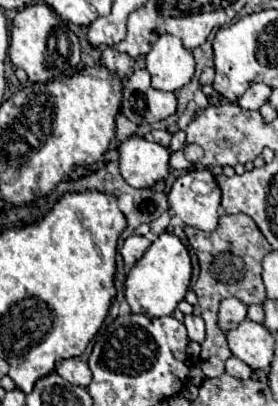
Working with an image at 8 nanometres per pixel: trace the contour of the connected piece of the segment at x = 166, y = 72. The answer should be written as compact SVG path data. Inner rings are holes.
M164 34L150 48L146 56L146 68L152 76L152 86L156 90L176 92L192 80L194 56L182 46L178 36Z

